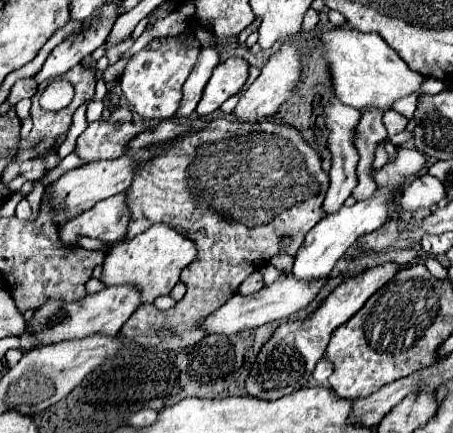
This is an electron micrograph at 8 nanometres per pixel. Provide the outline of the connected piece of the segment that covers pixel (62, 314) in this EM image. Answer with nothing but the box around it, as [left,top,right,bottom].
[20,285,140,351]

